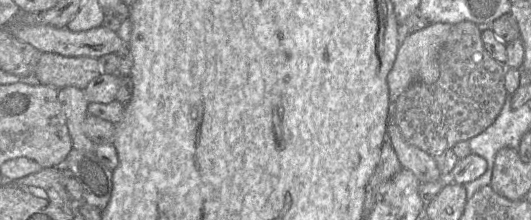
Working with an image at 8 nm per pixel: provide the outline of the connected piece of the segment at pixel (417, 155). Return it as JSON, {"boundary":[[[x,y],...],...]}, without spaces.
{"boundary":[[[388,116],[387,142],[390,142],[402,168],[410,170],[421,183],[437,181],[441,175],[434,156],[409,144],[397,124]]]}

